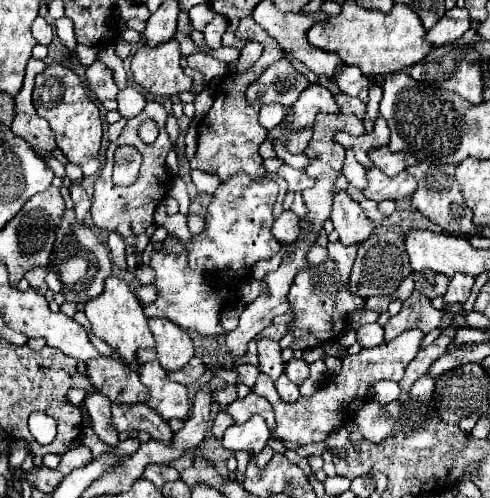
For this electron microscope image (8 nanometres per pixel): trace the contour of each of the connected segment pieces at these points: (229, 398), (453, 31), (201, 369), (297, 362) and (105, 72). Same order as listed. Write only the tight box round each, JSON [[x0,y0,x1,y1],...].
[[213,385,237,409],[427,7,469,47],[169,357,207,385],[285,359,309,385],[87,61,117,111]]

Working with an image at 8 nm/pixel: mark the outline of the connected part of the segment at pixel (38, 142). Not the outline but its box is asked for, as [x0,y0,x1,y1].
[11,57,57,157]

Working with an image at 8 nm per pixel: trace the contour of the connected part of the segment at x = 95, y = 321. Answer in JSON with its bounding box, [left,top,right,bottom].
[85,277,155,365]

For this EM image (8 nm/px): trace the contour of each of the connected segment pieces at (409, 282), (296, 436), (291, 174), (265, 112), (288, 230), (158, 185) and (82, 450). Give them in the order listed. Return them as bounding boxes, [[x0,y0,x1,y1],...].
[[393,275,413,301],[253,329,425,445],[277,165,315,193],[261,103,285,131],[273,211,299,243],[91,101,173,237],[57,445,91,475]]

